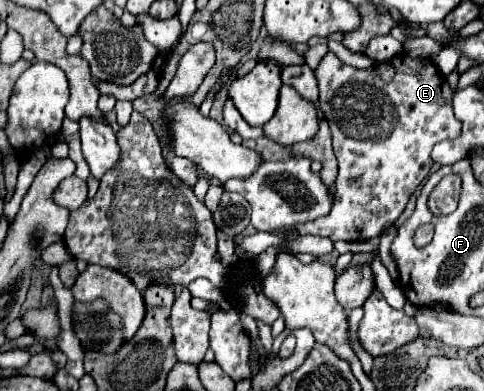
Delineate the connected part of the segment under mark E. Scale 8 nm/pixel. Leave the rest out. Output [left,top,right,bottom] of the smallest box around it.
[299,52,461,242]

